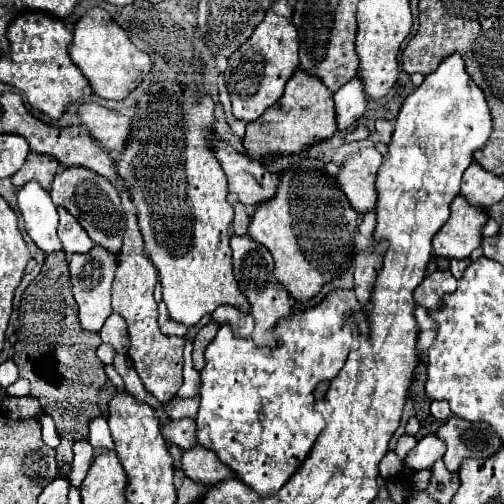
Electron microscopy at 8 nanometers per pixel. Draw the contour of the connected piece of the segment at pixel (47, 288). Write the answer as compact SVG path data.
M50 253L44 261L44 267L40 275L24 289L22 301L20 301L20 313L18 313L20 327L16 331L16 345L14 345L14 363L20 369L20 377L26 377L30 381L30 395L36 397L48 413L58 429L60 435L60 447L56 449L58 463L70 463L72 461L72 445L78 439L88 437L88 425L94 417L100 415L98 409L98 389L106 383L104 375L104 363L96 357L96 349L102 343L98 333L84 331L78 321L78 305L72 295L72 281L70 281L70 269L66 253Z

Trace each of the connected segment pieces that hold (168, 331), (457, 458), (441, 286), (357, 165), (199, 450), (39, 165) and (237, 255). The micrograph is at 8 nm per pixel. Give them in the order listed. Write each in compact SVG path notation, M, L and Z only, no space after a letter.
M164 303L158 305L158 313L160 313L160 315L158 315L158 325L160 325L160 331L162 331L164 335L176 335L176 337L184 337L184 335L186 335L188 327L182 325L182 323L178 323L178 321L174 321L174 319L170 319L168 309L166 309Z
M450 417L436 431L436 437L444 441L444 463L448 471L458 471L458 465L466 457L490 457L502 447L500 437L484 425L484 421L470 423L460 417Z
M434 271L428 275L414 291L414 301L422 307L434 307L442 301L444 293L452 293L456 289L456 279L450 271Z
M362 149L352 153L338 169L338 183L350 205L360 213L372 211L376 205L376 173L380 165L382 155L376 149Z
M196 445L182 455L182 469L186 477L190 477L196 483L202 483L206 487L218 485L218 481L226 481L232 477L238 477L236 471L228 469L228 465L222 465L218 457L212 451L206 451L202 445Z
M30 153L26 157L26 163L18 169L18 173L12 175L12 183L18 187L22 181L38 181L44 189L50 189L50 183L54 175L58 173L58 161L54 157Z
M232 235L230 247L234 253L232 259L234 259L234 275L236 275L238 287L246 293L250 303L250 313L254 315L254 321L256 321L256 327L252 331L252 341L258 347L275 347L276 337L270 333L270 330L282 317L288 317L292 313L292 303L290 303L288 291L274 279L272 253L264 245L252 241L250 237L240 237L240 235Z

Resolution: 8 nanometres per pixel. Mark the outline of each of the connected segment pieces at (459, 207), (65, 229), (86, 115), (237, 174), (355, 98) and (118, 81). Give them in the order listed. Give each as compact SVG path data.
M462 195L454 197L450 205L450 219L432 239L434 253L446 259L470 257L470 253L480 247L480 229L486 219L488 217L482 207L470 205Z
M58 207L58 215L60 215L60 225L58 225L58 237L62 241L62 247L68 255L72 253L86 253L94 247L92 239L88 237L88 233L80 227L80 223L64 209Z
M96 103L80 105L78 117L82 121L82 127L90 131L92 139L98 141L102 149L114 153L122 151L122 145L130 135L130 117L118 115Z
M214 141L214 151L228 177L228 189L238 195L240 203L258 205L274 195L278 175L268 173L260 161L236 153L224 141Z
M352 77L342 89L334 93L334 103L338 109L338 129L350 127L358 117L364 115L366 111L366 91L362 85L362 77Z
M92 7L74 25L74 41L70 43L70 59L90 81L92 91L104 99L124 99L150 73L150 57L140 51L120 25L102 7Z

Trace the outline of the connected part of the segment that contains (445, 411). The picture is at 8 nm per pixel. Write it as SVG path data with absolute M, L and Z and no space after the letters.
M434 401L432 403L432 417L438 421L444 421L450 417L450 407L444 401Z

